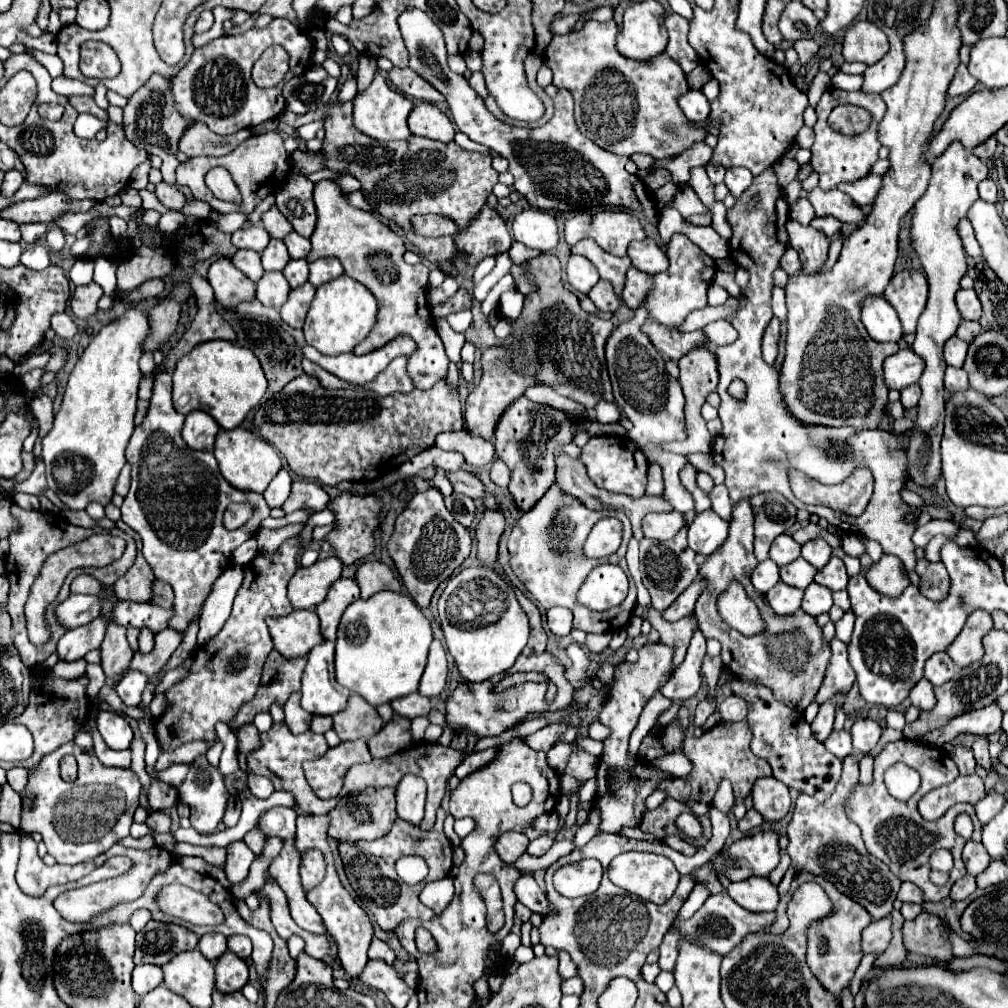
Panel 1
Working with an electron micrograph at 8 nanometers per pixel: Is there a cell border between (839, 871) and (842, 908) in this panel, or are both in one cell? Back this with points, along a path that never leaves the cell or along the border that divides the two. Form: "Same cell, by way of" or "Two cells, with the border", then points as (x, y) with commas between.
Two cells, with the border (796, 874), (800, 871), (809, 871), (812, 875), (827, 879), (843, 894), (855, 899), (861, 906), (864, 906), (867, 912), (871, 914), (873, 920)

